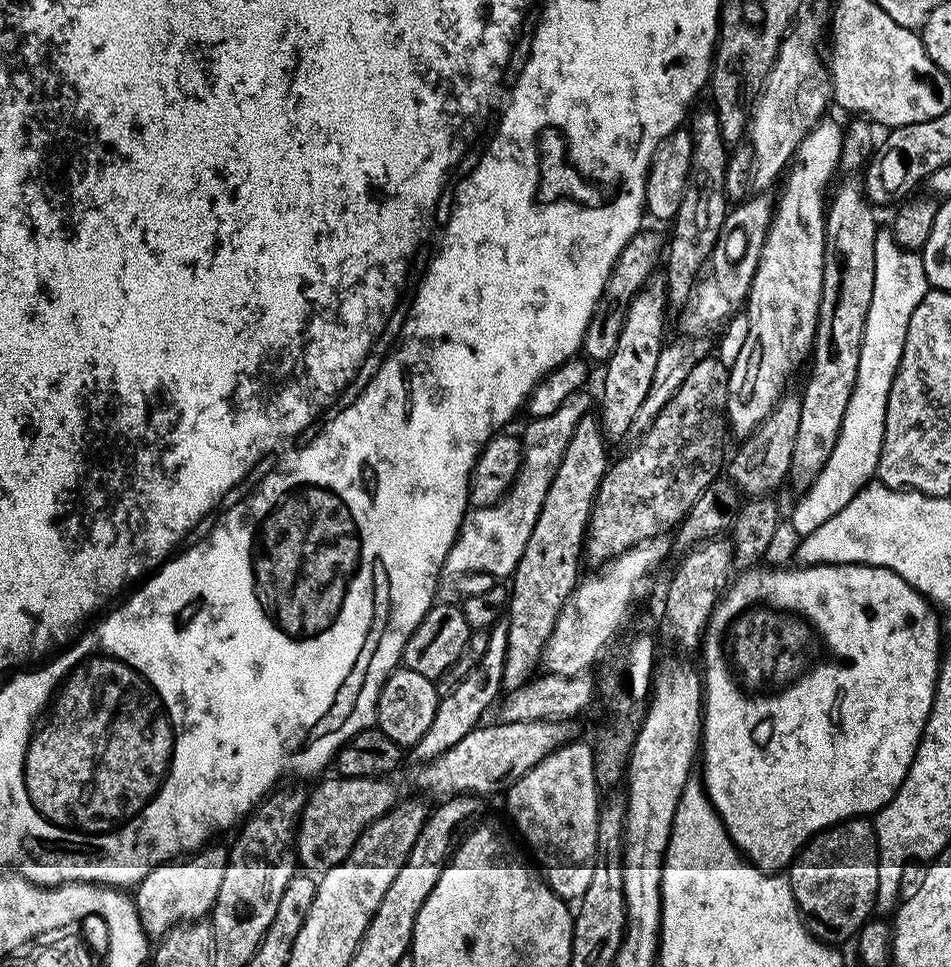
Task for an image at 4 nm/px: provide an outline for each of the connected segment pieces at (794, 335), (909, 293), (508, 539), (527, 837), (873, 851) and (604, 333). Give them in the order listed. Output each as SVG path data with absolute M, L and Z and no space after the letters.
M825 118L808 131L798 146L796 155L783 177L784 189L780 200L775 201L772 225L762 246L760 264L749 288L746 313L749 333L739 351L737 361L728 373L728 426L733 437L747 438L763 422L772 407L785 395L784 383L800 363L809 359L812 345L816 343L816 323L822 298L824 277L824 222L826 219L826 194L832 175L837 175L842 154L845 129L839 128L831 118Z
M877 231L874 242L874 298L870 298L870 314L866 314L854 394L850 394L846 418L842 418L842 430L838 434L834 454L830 454L830 462L822 466L816 481L797 499L800 501L792 512L792 528L797 537L810 534L810 530L818 530L822 522L834 518L834 514L838 514L838 510L842 510L842 506L846 506L846 502L850 502L850 498L854 498L854 494L858 494L875 477L884 441L888 395L906 346L906 330L914 310L918 310L918 302L922 302L929 290L923 255L900 248L891 231Z
M581 390L570 394L570 398L554 410L554 414L527 421L528 429L522 432L522 462L514 482L508 493L494 506L472 508L464 515L460 533L456 535L454 546L450 546L450 554L446 554L445 577L456 580L459 576L472 576L475 572L492 576L488 578L511 577L522 558L522 550L526 550L526 542L530 542L534 522L538 522L538 514L542 514L542 502L546 502L550 482L554 482L554 474L558 474L562 454L566 454L566 446L570 446L574 428L593 408L594 396L588 390Z
M569 742L563 744L561 748L551 752L546 758L542 758L542 762L538 762L538 766L534 766L526 774L522 774L522 778L518 778L507 789L506 797L508 796L508 812L512 815L512 824L520 831L519 839L529 844L536 851L535 863L538 865L539 871L544 877L549 886L554 890L554 894L558 894L564 900L569 902L579 901L582 894L586 894L586 886L590 886L590 874L594 870L594 862L596 861L596 831L598 830L598 814L602 803L601 797L598 795L596 787L596 779L594 778L594 758L592 757L591 743L576 744L577 742Z
M871 819L843 820L841 824L834 824L831 828L825 828L823 832L817 832L796 853L795 860L786 872L796 905L800 907L800 915L804 918L808 932L824 944L833 946L844 946L848 939L851 941L868 923L876 907L879 865L880 851L876 845L876 825Z
M647 230L636 232L634 238L630 238L630 242L622 246L622 254L618 254L618 262L614 262L612 273L604 287L604 295L600 297L594 314L586 326L582 352L589 361L607 362L610 354L614 354L614 346L618 346L618 334L622 330L628 304L638 294L640 287L659 269L656 267L659 264L661 267L665 252L665 237L663 235L660 237L656 232L647 232Z

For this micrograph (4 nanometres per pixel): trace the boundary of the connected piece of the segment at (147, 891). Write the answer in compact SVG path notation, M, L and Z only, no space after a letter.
M212 842L187 858L170 860L150 870L150 874L146 874L146 878L134 888L136 909L144 933L150 938L159 938L179 924L203 921L216 905L227 865L228 848L219 848L216 842Z

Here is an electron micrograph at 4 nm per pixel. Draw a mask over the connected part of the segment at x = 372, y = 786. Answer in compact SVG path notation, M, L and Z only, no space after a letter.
M335 778L321 779L315 789L308 793L304 804L304 813L296 829L296 855L299 863L304 864L309 873L323 874L327 868L332 868L342 862L352 852L356 840L379 816L384 816L398 803L396 788L391 779L377 778Z

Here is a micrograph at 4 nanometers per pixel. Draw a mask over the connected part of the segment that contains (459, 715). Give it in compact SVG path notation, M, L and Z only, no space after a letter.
M500 619L495 626L487 629L487 634L486 654L482 654L478 666L474 666L474 670L470 670L470 674L466 674L466 678L462 678L462 682L458 682L454 690L450 690L450 694L440 697L438 710L434 710L434 722L430 722L426 734L422 734L422 738L418 738L418 742L411 746L413 765L428 764L434 758L446 754L446 750L450 750L450 746L456 745L457 742L462 742L462 738L466 738L470 730L481 727L488 707L492 703L493 707L501 699L506 670L507 619Z

